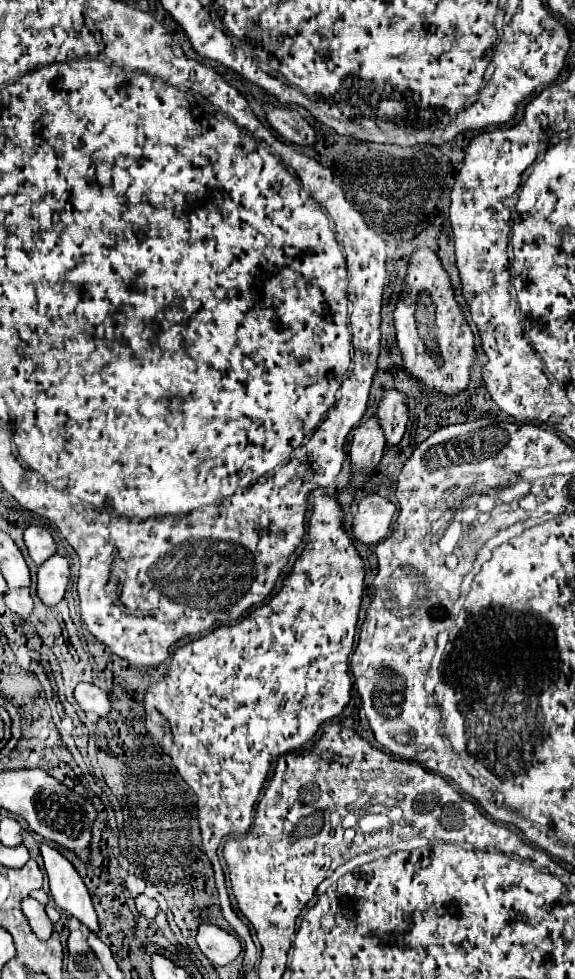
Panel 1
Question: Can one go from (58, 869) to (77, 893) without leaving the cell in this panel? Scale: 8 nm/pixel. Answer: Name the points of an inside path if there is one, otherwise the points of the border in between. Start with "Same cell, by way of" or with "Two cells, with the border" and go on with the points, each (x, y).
Same cell, by way of (67, 879)

